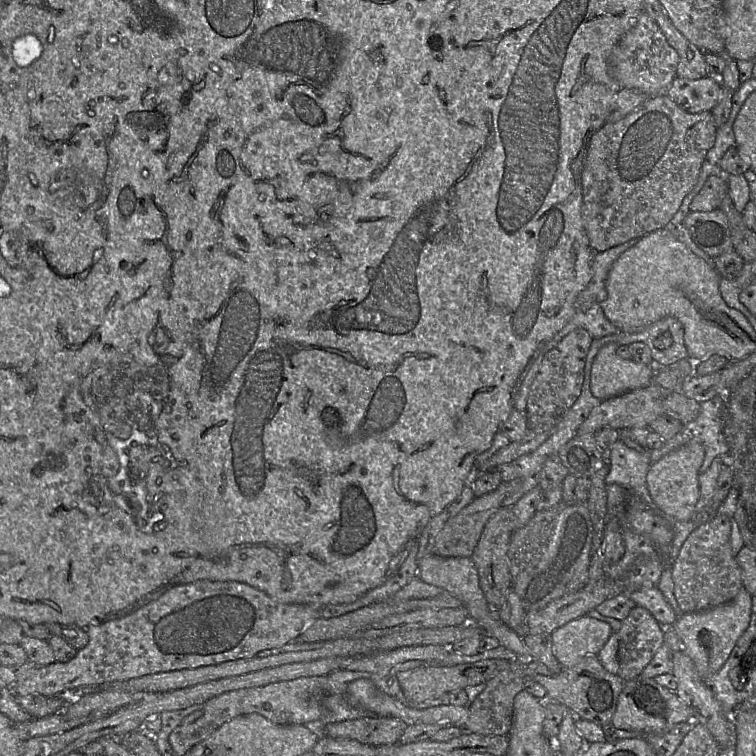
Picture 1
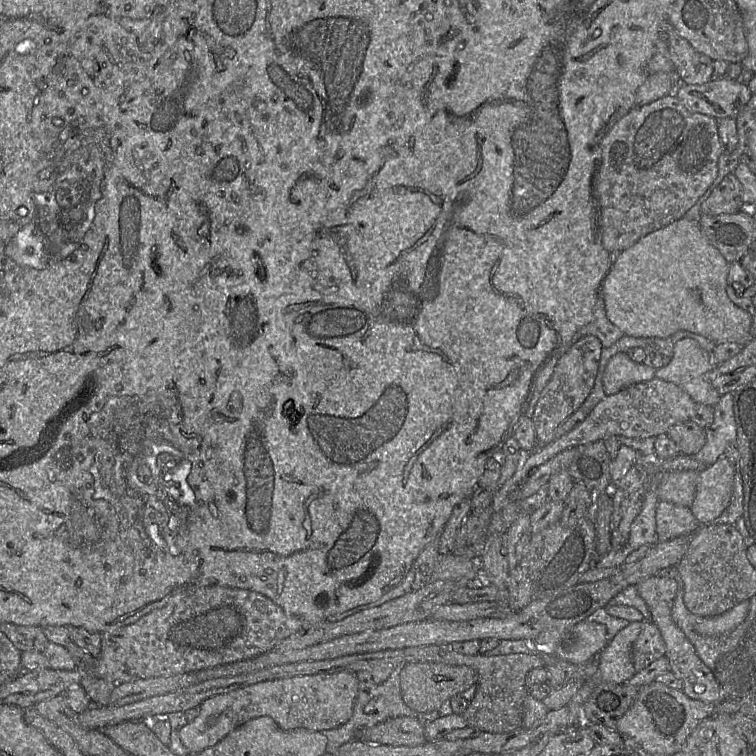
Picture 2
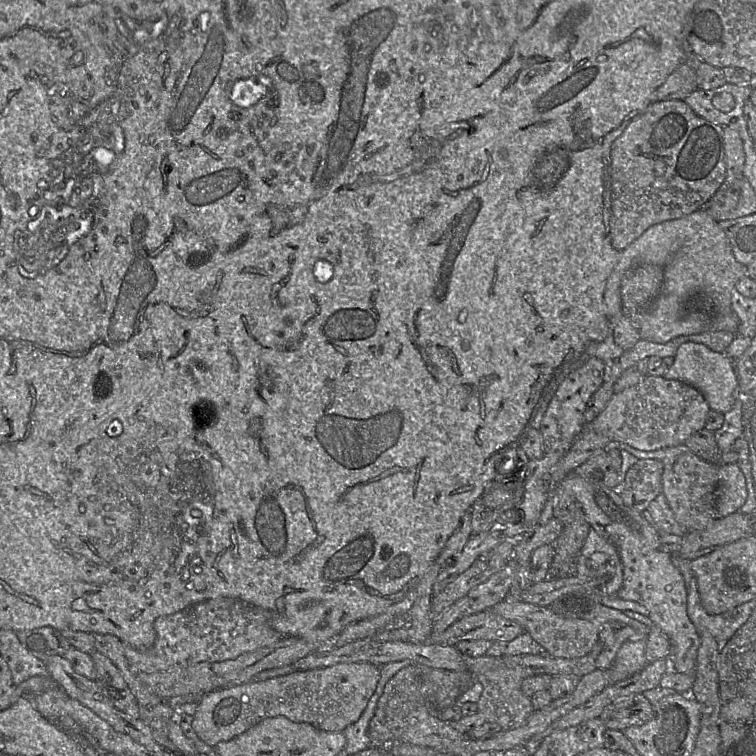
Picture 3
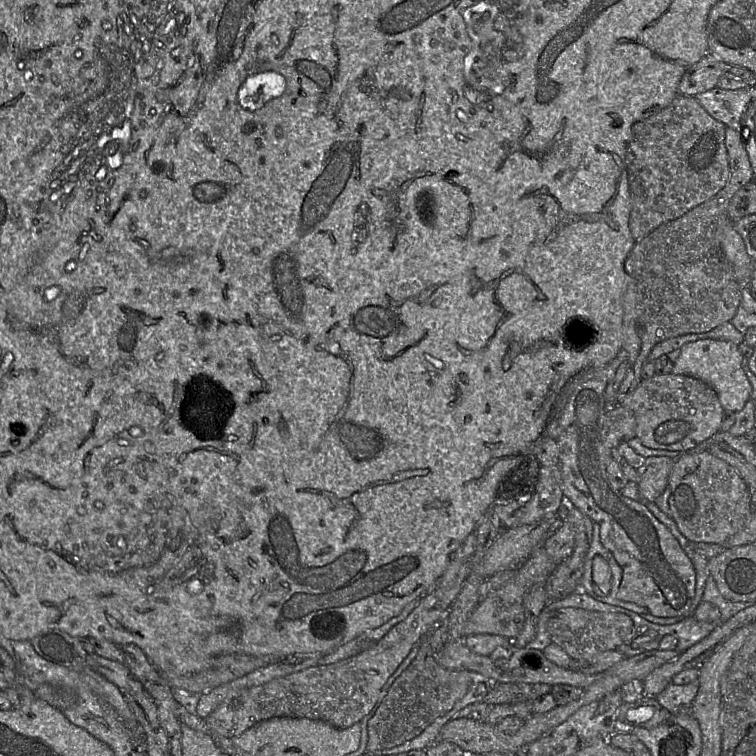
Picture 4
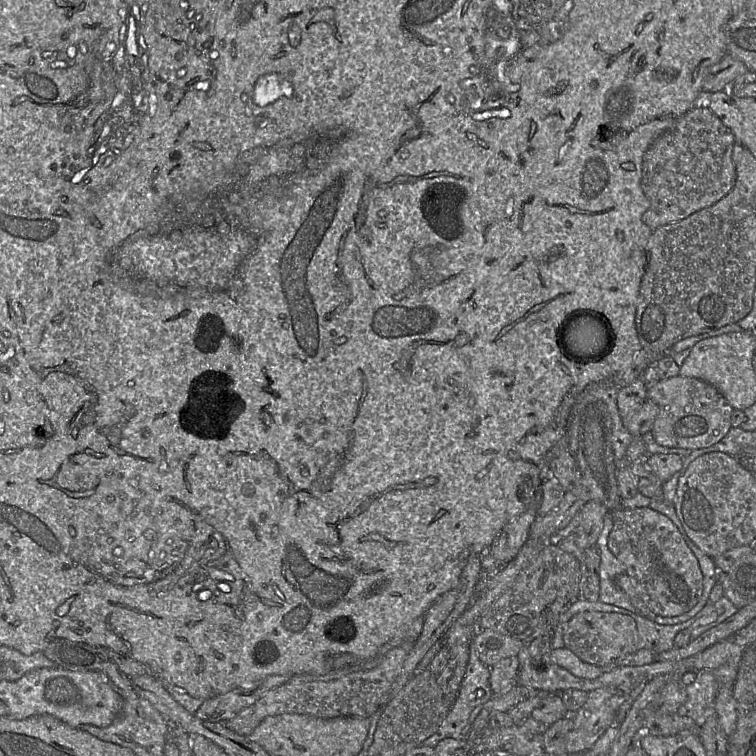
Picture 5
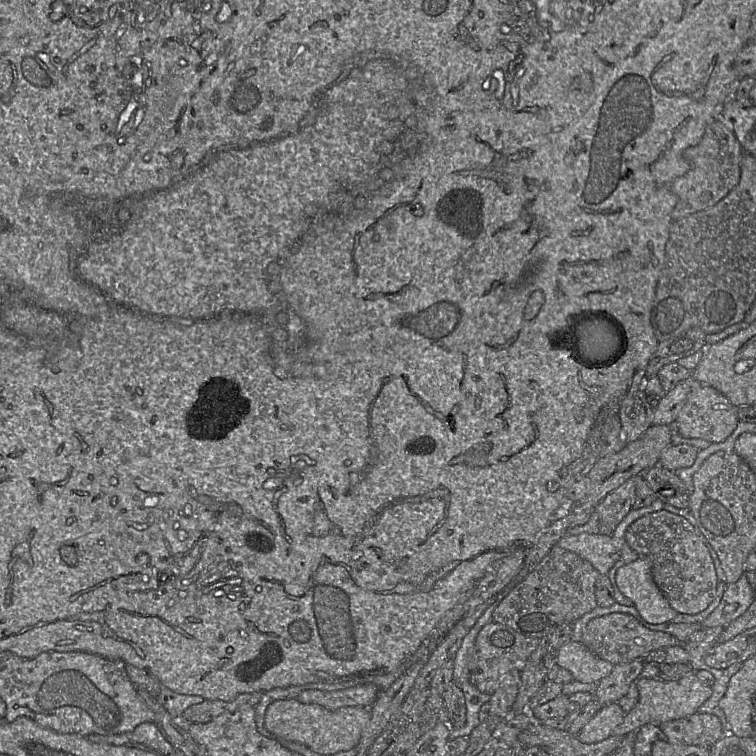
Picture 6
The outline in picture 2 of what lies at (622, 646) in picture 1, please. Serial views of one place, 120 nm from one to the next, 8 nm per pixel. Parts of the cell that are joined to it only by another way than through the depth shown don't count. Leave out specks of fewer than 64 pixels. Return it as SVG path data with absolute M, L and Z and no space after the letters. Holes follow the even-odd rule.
M651 620L642 621L642 630L632 646L632 662L637 672L666 655L666 645L659 628Z

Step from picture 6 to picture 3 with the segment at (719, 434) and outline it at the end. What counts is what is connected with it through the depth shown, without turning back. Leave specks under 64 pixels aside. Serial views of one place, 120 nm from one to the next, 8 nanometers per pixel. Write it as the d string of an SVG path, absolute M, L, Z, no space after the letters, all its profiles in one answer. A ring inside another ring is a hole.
M646 375L638 383L614 393L605 409L586 427L613 443L623 442L640 450L653 451L684 444L693 433L705 427L710 410L703 394L695 387L663 376Z

